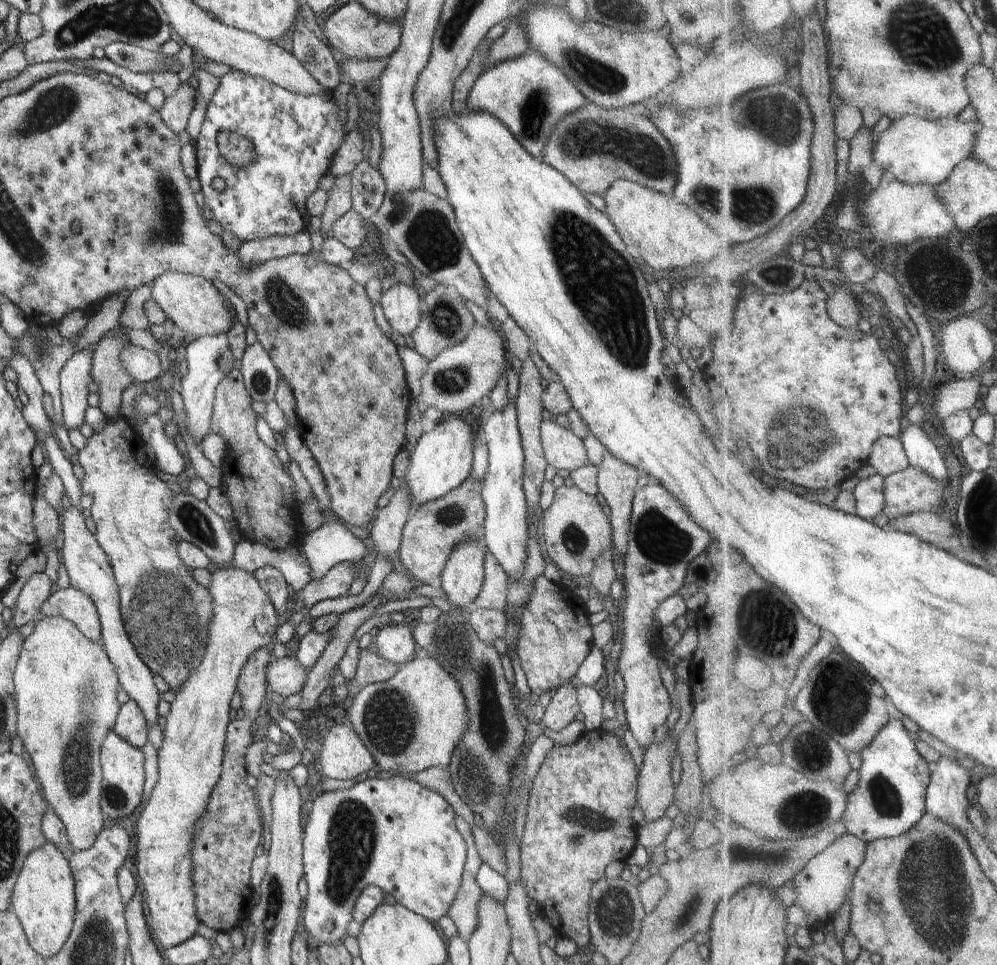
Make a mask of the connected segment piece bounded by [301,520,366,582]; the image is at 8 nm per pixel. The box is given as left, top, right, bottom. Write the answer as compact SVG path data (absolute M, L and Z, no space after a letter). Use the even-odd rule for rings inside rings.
M340 520L325 522L302 542L301 550L305 553L311 568L312 581L320 581L326 573L344 561L359 563L366 556L366 545L362 539L350 533Z

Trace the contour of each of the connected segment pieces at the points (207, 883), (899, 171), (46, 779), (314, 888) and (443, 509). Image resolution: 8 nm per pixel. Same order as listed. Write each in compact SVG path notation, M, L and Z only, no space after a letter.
M266 647L259 648L247 656L241 668L237 691L242 696L241 708L245 711L242 719L230 721L223 752L222 772L211 792L205 813L198 821L193 840L193 881L195 882L195 907L199 922L218 930L229 932L249 919L252 906L257 898L250 884L250 870L260 857L263 819L258 799L246 783L244 756L253 743L254 719L262 709L262 701L267 696L268 684L265 678L271 652Z
M903 115L893 120L893 125L886 129L877 140L873 148L874 163L883 165L886 173L890 172L903 183L909 185L918 185L920 183L937 187L944 184L954 169L962 161L973 156L973 150L976 144L977 126L981 125L979 120L966 123L960 118L945 118L940 120L930 120L918 115Z
M61 616L43 617L35 623L30 636L23 640L13 672L13 683L17 735L24 744L24 750L32 758L43 797L64 823L72 852L86 850L104 829L105 816L100 806L103 770L99 758L103 740L113 730L121 707L116 699L121 684L114 665L101 640L88 640L70 620Z
M392 776L387 779L366 779L363 777L352 787L341 791L328 791L318 796L312 804L309 821L303 831L303 877L306 879L308 893L304 900L304 908L301 912L301 929L308 939L307 946L318 946L318 944L342 945L348 936L348 924L353 920L353 908L358 895L370 885L381 888L384 892L394 896L398 903L404 905L408 910L423 916L426 920L436 920L446 915L455 899L464 863L467 857L467 848L462 836L456 830L455 816L452 806L437 792L424 788L419 782L408 777Z
M469 477L442 498L420 505L412 511L402 531L397 562L412 578L422 584L438 585L442 569L452 551L465 541L478 541L484 536L485 504L482 500L483 482Z

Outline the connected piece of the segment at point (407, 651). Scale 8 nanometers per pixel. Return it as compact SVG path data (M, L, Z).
M390 623L376 634L378 654L398 666L414 658L414 646L413 634L403 623Z

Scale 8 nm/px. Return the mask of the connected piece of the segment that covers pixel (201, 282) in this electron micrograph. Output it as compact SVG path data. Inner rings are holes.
M166 271L151 282L151 298L165 312L167 318L193 338L226 333L233 321L233 316L224 305L218 289L211 281L201 276Z

